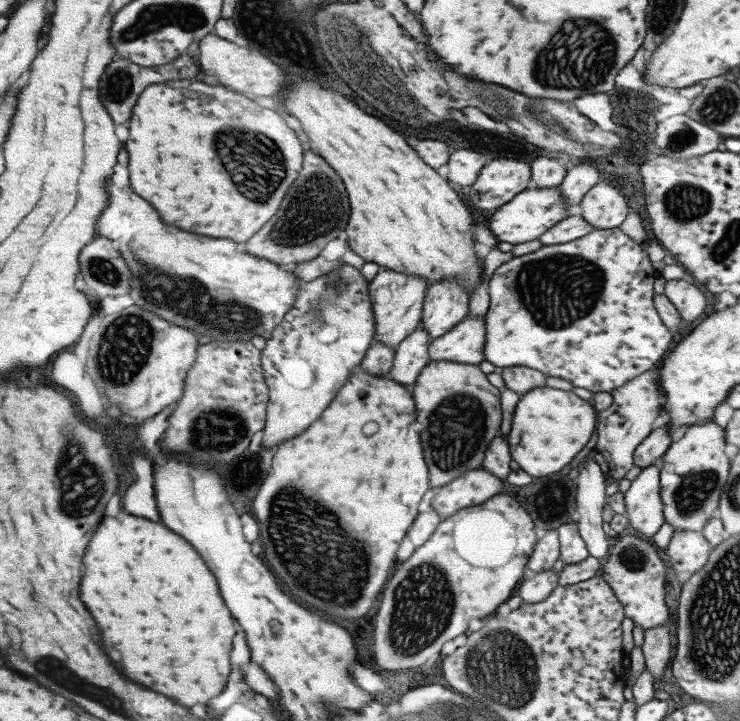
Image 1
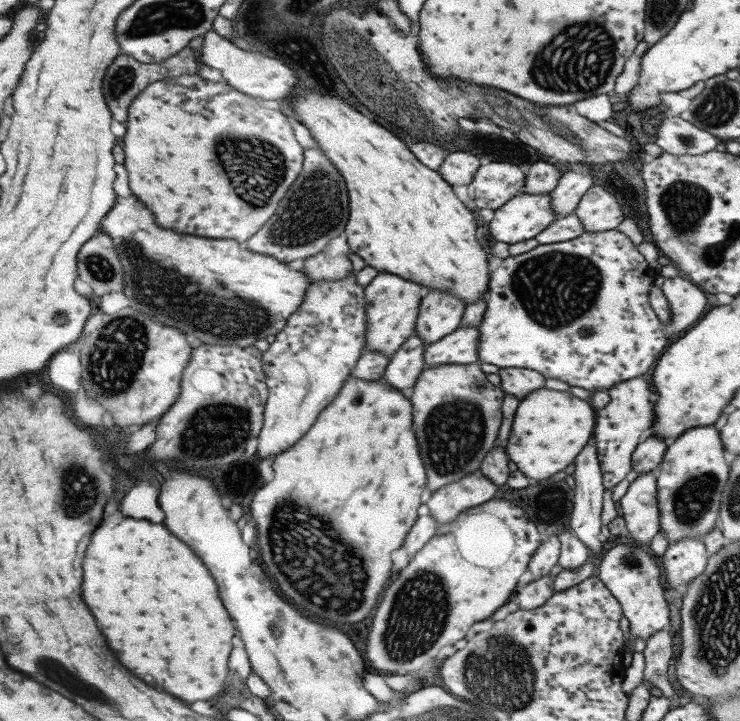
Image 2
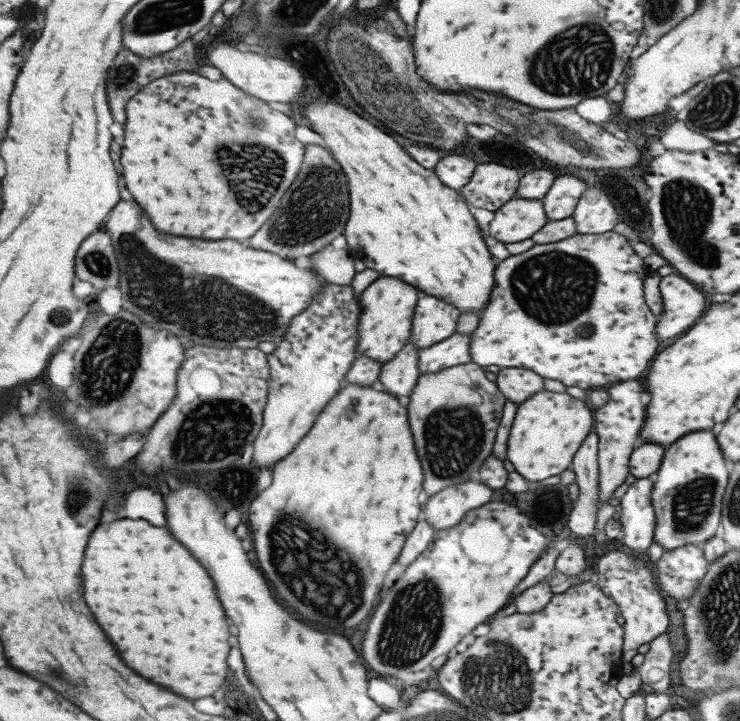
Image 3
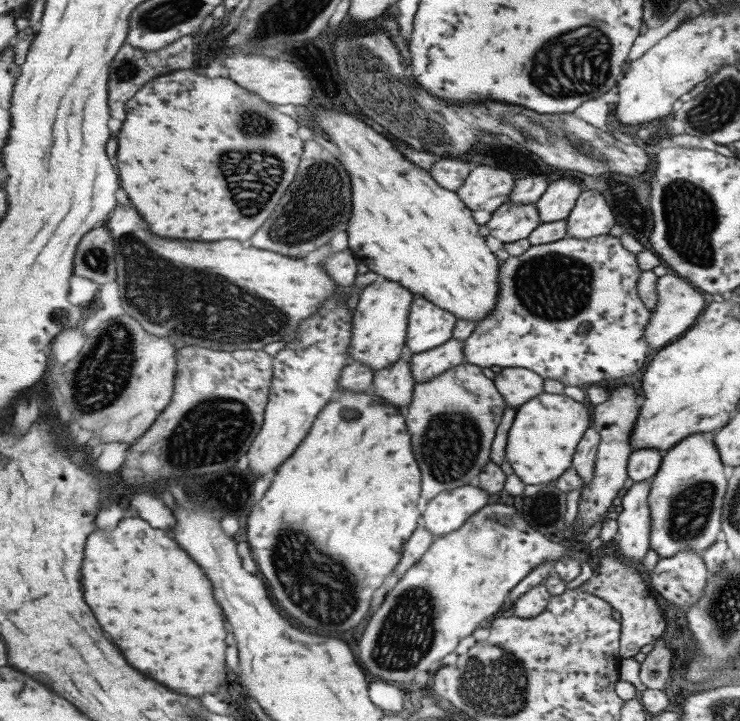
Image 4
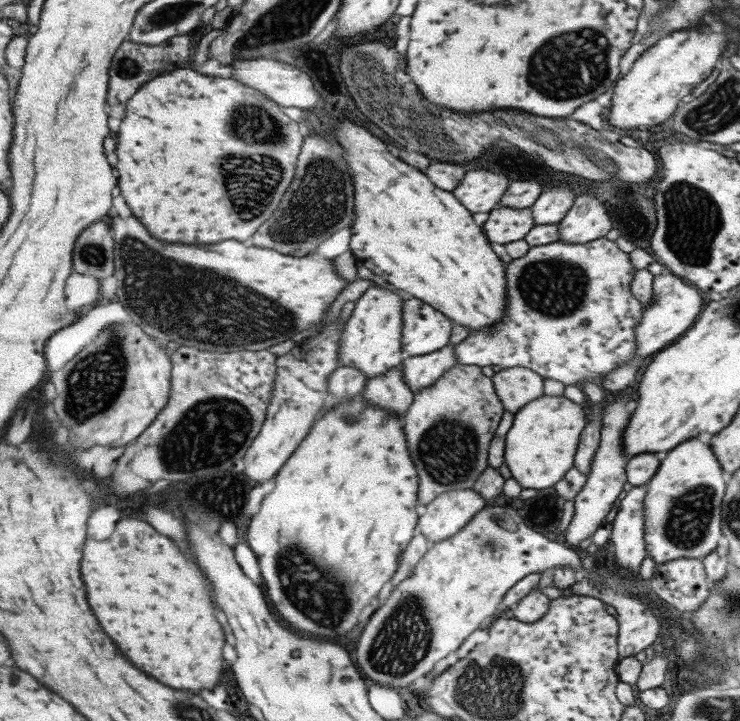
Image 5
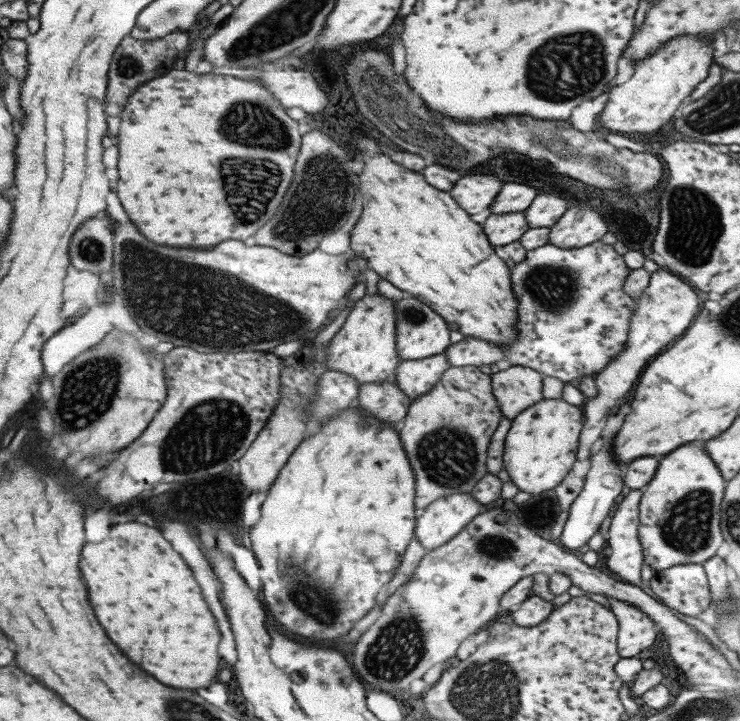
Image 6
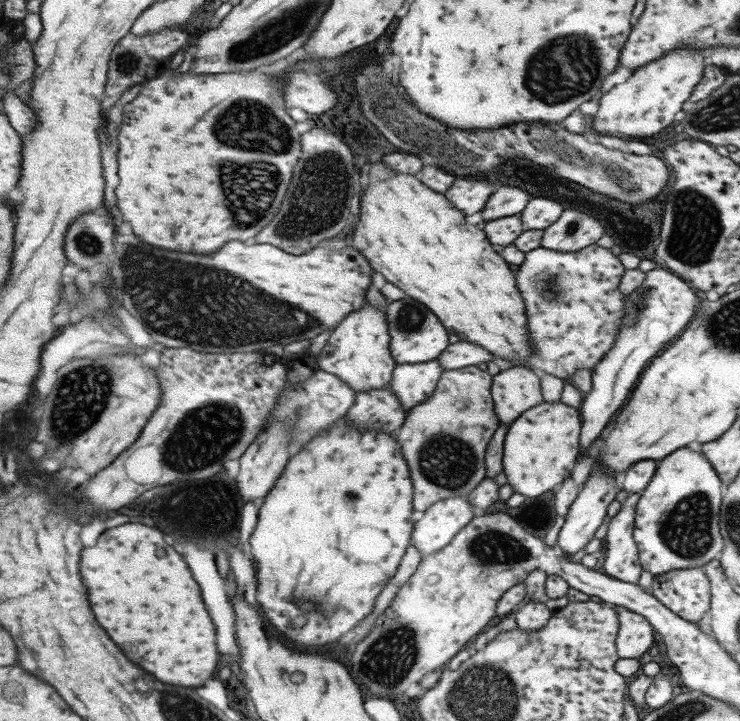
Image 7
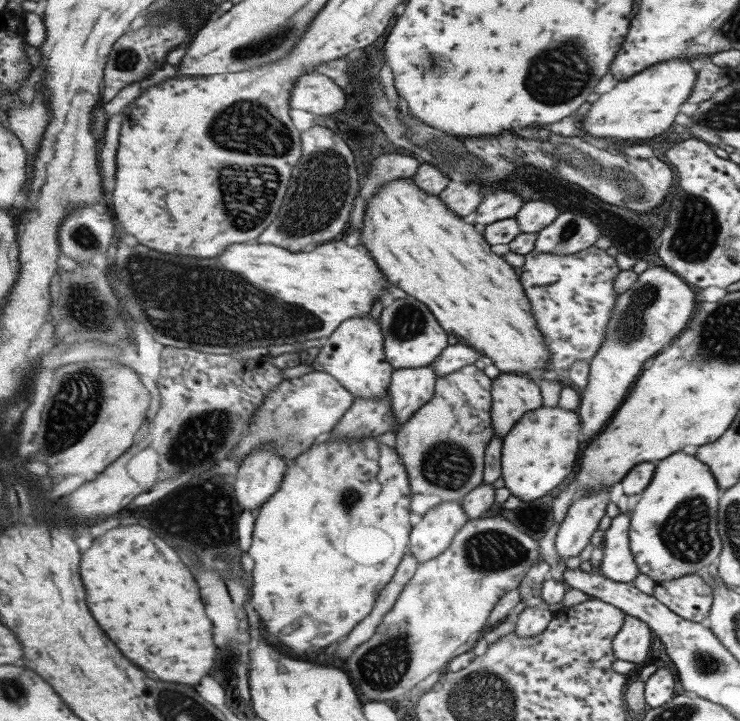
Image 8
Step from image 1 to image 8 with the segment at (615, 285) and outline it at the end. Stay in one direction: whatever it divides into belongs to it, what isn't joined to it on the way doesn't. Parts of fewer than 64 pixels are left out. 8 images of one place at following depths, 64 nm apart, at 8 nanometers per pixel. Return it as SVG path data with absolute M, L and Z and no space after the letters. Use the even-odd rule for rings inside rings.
M590 246L581 253L571 254L571 256L543 254L543 251L534 250L527 254L522 270L521 283L533 304L533 314L537 318L537 326L541 329L550 350L550 360L553 360L551 364L548 364L548 370L569 371L578 360L591 363L596 354L600 352L601 345L606 341L607 326L616 310L617 298L620 298L615 282L622 271L617 260L597 246ZM457 342L454 345L449 345L440 357L432 364L437 371L438 378L457 372L465 366L473 365L484 356L478 350L466 345L463 342Z

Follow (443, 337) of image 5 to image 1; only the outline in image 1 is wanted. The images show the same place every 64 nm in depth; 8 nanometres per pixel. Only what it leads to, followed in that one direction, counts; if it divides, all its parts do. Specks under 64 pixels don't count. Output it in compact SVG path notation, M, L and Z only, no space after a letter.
M455 279L445 280L445 282L437 282L432 284L428 290L428 298L426 298L422 325L427 328L432 340L442 337L449 331L456 329L461 322L468 318L469 314L469 292L455 282Z

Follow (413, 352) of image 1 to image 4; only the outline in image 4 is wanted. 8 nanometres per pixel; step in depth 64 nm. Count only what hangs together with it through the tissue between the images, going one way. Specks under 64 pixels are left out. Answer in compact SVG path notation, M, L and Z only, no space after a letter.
M407 349L399 361L378 370L371 392L402 410L412 403L416 378L412 369L413 352Z

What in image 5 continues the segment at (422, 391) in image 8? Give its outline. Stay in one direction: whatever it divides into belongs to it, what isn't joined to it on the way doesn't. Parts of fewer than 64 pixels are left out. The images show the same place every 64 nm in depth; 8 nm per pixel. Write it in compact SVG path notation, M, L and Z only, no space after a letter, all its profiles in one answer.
M449 343L431 354L406 356L403 364L404 377L413 394L417 394L429 386L435 386L434 384L458 363L456 345Z

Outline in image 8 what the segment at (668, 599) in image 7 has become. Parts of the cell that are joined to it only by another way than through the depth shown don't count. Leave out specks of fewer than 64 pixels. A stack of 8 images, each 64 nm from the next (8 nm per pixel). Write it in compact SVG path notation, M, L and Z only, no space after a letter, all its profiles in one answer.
M701 574L681 575L668 581L657 581L652 590L653 598L664 603L669 610L691 622L704 623L708 610L712 606L712 589L703 581Z

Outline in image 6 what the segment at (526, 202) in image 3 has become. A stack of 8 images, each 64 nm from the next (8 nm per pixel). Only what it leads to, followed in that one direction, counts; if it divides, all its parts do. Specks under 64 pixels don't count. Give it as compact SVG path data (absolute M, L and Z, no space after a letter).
M527 211L509 214L490 213L483 227L494 246L507 246L522 240L523 235L530 229Z

